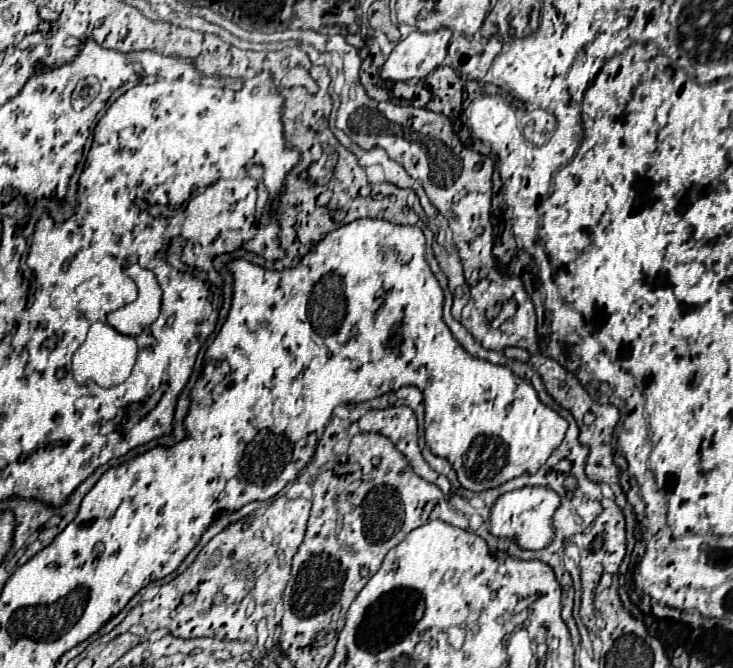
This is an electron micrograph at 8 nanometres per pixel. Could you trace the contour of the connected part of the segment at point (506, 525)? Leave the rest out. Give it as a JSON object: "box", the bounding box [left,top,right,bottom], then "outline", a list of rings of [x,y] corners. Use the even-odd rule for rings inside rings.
{"box":[490,486,560,550],"outline":[[[524,486],[496,500],[490,512],[490,532],[494,536],[512,536],[522,548],[540,550],[552,540],[552,514],[560,504],[560,496],[542,486]]]}

